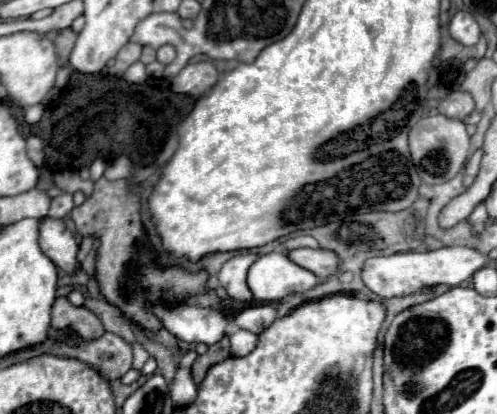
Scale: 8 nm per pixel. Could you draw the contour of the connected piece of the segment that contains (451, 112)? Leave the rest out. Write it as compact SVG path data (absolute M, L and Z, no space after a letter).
M452 92L440 102L438 112L450 118L466 120L474 112L474 98L468 92Z

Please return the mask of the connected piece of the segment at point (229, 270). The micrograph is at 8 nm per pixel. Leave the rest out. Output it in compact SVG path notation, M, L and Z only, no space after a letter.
M240 254L230 258L218 272L218 284L228 292L228 298L238 302L252 302L252 292L246 286L246 272L256 262L256 254Z

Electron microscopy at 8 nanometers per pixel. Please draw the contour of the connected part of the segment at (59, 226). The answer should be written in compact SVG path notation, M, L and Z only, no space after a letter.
M44 218L40 224L40 248L42 252L66 274L76 274L82 270L78 260L78 248L74 234L66 228L64 220Z

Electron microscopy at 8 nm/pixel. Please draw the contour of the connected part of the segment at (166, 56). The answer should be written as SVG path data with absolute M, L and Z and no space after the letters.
M166 44L166 46L162 46L162 48L156 50L156 56L158 56L158 62L170 64L176 58L176 48L170 46L170 44Z

